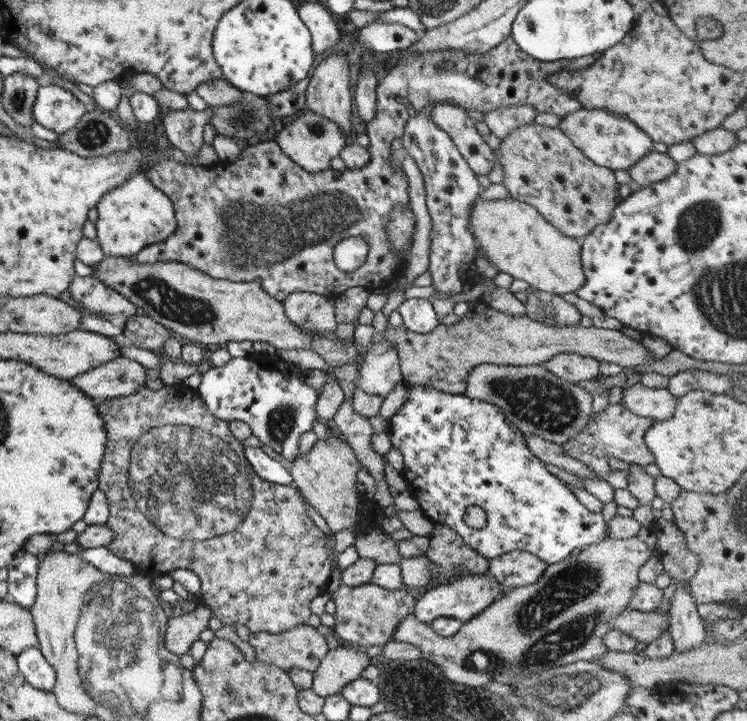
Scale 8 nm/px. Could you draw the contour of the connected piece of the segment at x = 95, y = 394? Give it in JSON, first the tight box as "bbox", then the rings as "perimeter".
{"bbox":[68,356,146,399],"perimeter":[[[120,356],[68,381],[94,399],[119,397],[146,385],[146,368]]]}

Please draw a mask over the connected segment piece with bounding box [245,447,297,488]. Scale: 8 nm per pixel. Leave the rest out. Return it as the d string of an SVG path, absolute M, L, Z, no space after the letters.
M245 447L245 455L255 470L255 474L262 480L274 484L292 485L292 487L297 488L291 472L267 453L264 453L260 447Z

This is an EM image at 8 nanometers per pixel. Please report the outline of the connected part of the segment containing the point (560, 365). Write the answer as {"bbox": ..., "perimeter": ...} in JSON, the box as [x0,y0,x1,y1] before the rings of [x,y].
{"bbox":[543,353,599,383],"perimeter":[[[578,353],[554,355],[543,363],[544,368],[552,374],[571,383],[594,379],[599,375],[598,365],[599,362],[595,358]]]}

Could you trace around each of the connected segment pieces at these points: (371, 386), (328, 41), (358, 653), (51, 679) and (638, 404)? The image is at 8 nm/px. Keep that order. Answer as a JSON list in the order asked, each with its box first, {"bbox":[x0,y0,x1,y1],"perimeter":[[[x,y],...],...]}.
[{"bbox":[355,341,402,398],"perimeter":[[[376,341],[369,346],[364,364],[358,365],[360,377],[355,388],[386,398],[387,394],[402,381],[400,357],[390,341]]]},{"bbox":[298,2,340,54],"perimeter":[[[307,2],[298,8],[298,14],[311,32],[315,53],[321,54],[338,46],[340,30],[332,12],[318,3]]]},{"bbox":[311,645,370,698],"perimeter":[[[348,645],[329,650],[313,673],[311,688],[324,698],[340,694],[348,683],[361,678],[362,671],[370,665],[370,660],[362,647]]]},{"bbox":[16,647,57,692],"perimeter":[[[38,647],[16,655],[18,669],[28,684],[45,692],[52,692],[57,680],[54,668],[44,659]]]},{"bbox":[621,383,678,421],"perimeter":[[[644,383],[623,388],[621,403],[641,417],[663,421],[676,410],[678,398],[668,388],[650,388]]]}]

